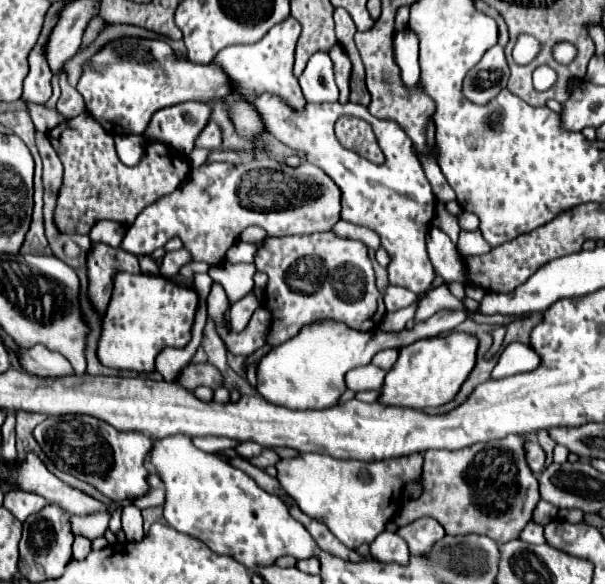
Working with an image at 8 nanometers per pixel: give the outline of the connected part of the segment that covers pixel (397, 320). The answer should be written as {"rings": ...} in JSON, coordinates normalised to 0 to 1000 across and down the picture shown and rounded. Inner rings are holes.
{"rings":[[[706,500],[693,503],[693,507],[689,507],[689,517],[679,521],[676,527],[656,531],[656,534],[650,534],[650,538],[636,538],[636,545],[633,545],[633,551],[630,551],[630,562],[633,562],[633,565],[643,565],[643,568],[660,568],[660,565],[666,565],[669,555],[673,555],[676,548],[683,548],[683,541],[686,541],[686,534],[689,534],[689,521],[693,521],[693,514],[702,510],[702,507],[706,507]]]}

